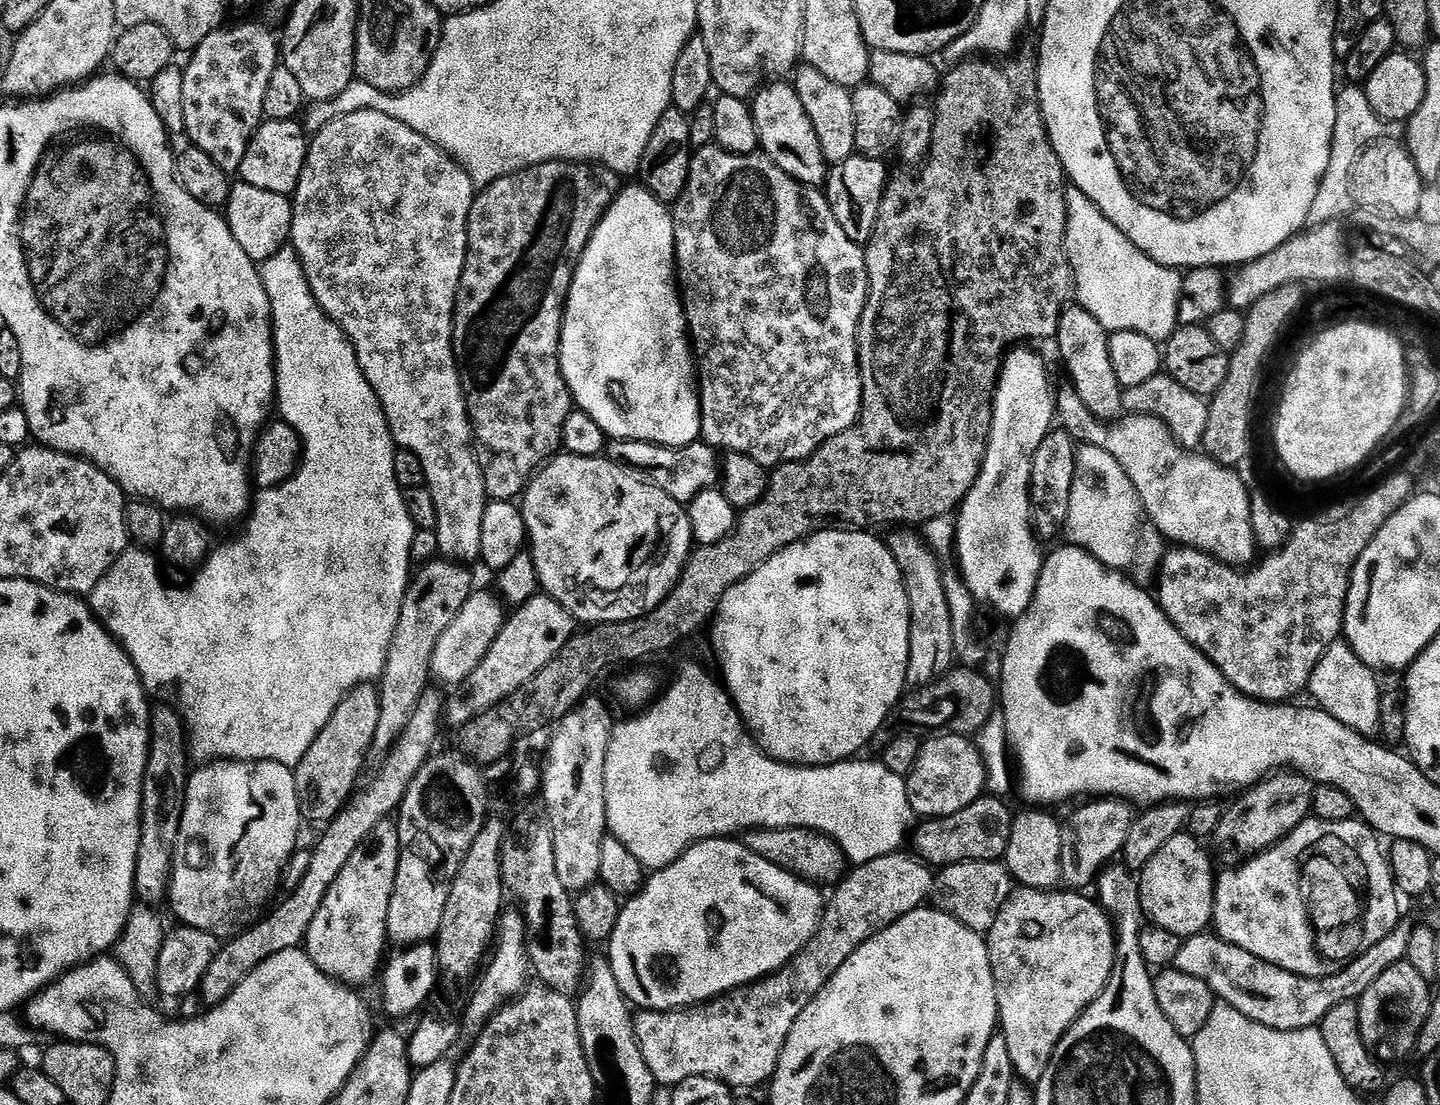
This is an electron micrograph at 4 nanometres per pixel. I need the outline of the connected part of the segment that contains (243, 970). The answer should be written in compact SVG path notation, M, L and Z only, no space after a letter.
M425 695L414 710L406 730L402 730L402 734L396 740L396 745L383 757L381 764L384 765L381 766L380 773L373 778L372 785L360 797L357 795L344 811L339 812L336 819L325 827L328 829L325 830L324 837L317 842L316 848L311 849L312 857L310 868L306 870L306 878L302 878L297 888L291 889L289 896L292 897L282 901L276 909L273 907L255 924L231 937L225 943L228 945L225 948L223 945L217 951L214 962L210 962L198 989L198 997L200 996L205 1009L218 1007L256 967L266 962L266 958L274 958L274 954L282 954L282 950L303 945L306 930L310 930L310 922L314 922L314 914L318 914L318 906L322 906L322 898L326 898L330 886L334 886L334 878L342 874L342 866L350 862L350 854L358 850L366 834L370 834L370 830L374 830L378 822L389 819L399 809L414 774L428 761L429 756L433 755L437 747L436 734L439 728L442 728L441 716L441 697Z

